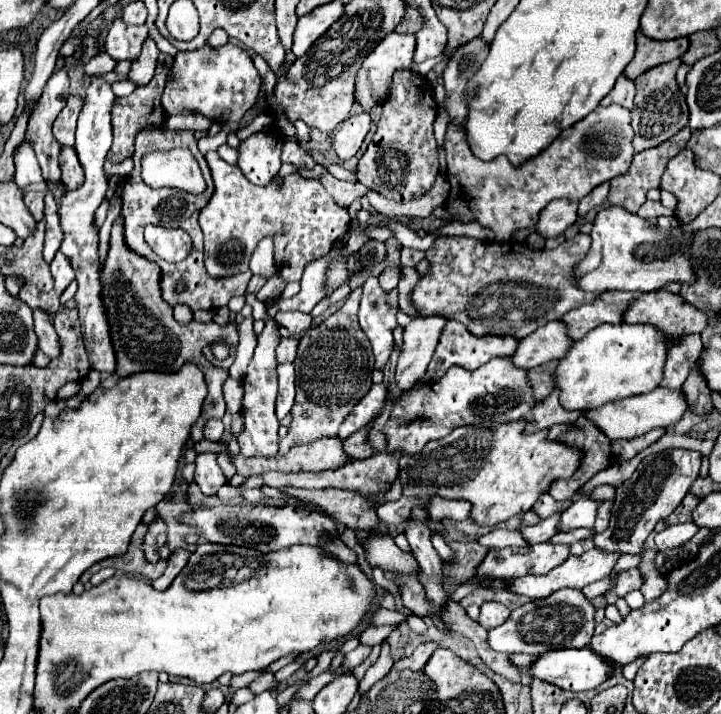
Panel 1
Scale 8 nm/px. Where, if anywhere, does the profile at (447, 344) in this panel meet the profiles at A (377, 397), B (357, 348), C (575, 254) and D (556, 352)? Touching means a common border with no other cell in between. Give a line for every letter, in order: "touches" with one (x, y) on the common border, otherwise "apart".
A: apart
B: apart
C: touches (481, 335)
D: touches (516, 347)

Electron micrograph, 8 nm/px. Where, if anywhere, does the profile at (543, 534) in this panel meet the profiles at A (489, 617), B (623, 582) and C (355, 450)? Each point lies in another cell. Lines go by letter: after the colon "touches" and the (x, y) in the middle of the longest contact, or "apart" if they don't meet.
A: apart
B: apart
C: apart

